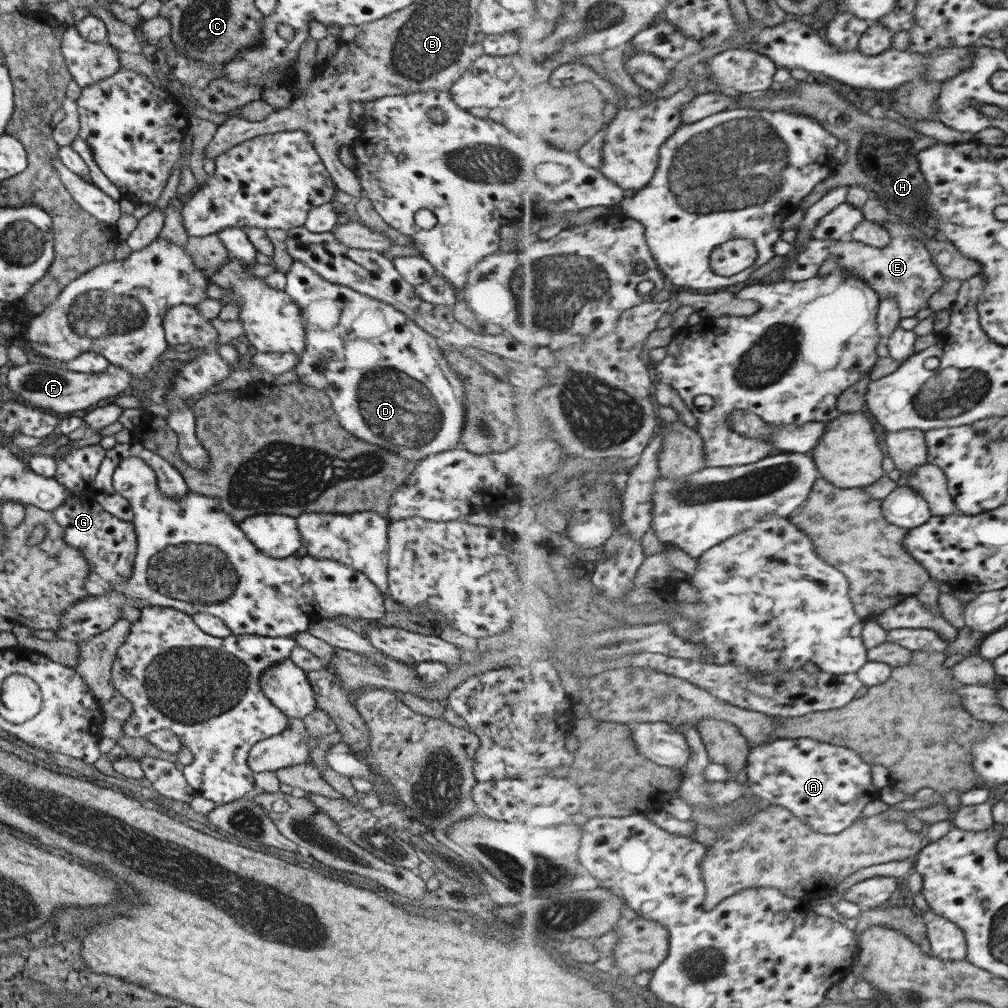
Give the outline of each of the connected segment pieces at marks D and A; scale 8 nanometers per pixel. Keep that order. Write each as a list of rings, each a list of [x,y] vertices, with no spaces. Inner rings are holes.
[[[292,258],[291,267],[289,271],[284,274],[286,283],[283,290],[287,293],[287,296],[299,307],[300,315],[302,316],[303,328],[305,331],[305,346],[303,350],[298,353],[298,363],[292,368],[297,375],[297,382],[307,387],[312,387],[323,391],[325,395],[330,399],[330,406],[333,409],[333,413],[337,416],[337,423],[343,430],[349,432],[349,435],[363,441],[367,444],[377,445],[377,447],[395,453],[399,455],[401,459],[405,460],[423,460],[427,456],[435,455],[437,453],[451,451],[457,448],[459,443],[459,435],[462,434],[463,419],[465,419],[465,406],[463,406],[463,382],[455,376],[452,368],[449,368],[448,362],[444,359],[444,356],[440,353],[438,340],[424,330],[421,330],[412,320],[409,320],[402,312],[399,312],[391,305],[385,304],[380,300],[372,299],[370,296],[365,296],[363,293],[357,292],[355,289],[331,284],[330,281],[321,278],[314,270],[305,266],[300,260]],[[345,344],[357,344],[359,348],[351,348],[351,356],[357,356],[355,362],[359,362],[359,366],[351,366],[347,364],[347,358],[345,358]]]
[[[811,737],[775,739],[751,747],[746,774],[752,794],[767,804],[788,808],[821,834],[834,835],[845,831],[869,802],[881,800],[881,789],[873,784],[871,766],[860,753]]]

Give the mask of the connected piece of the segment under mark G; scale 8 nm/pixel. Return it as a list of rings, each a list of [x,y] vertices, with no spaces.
[[[76,492],[62,502],[61,508],[53,510],[55,523],[62,528],[65,544],[76,548],[84,558],[90,572],[97,574],[109,584],[119,584],[129,578],[136,553],[136,534],[131,521],[121,521],[104,512],[95,499],[84,498]]]

